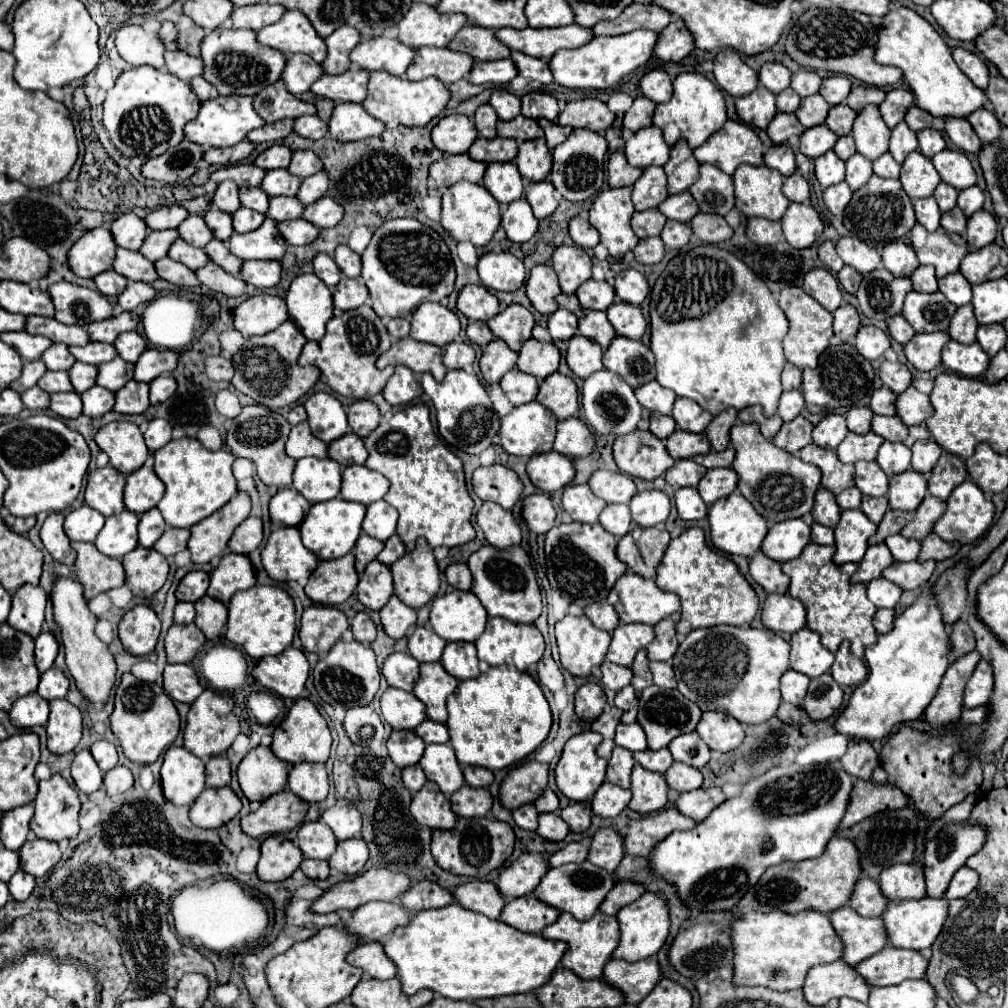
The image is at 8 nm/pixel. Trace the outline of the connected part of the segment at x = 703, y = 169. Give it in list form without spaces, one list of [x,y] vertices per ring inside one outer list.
[[[712,164],[700,166],[700,178],[692,184],[690,194],[700,206],[700,212],[726,216],[734,208],[734,184],[724,172]]]

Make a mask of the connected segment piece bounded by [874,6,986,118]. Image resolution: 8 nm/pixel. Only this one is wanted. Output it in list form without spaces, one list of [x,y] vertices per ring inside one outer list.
[[[892,8],[882,18],[882,26],[878,28],[874,60],[878,64],[900,68],[904,80],[910,84],[910,90],[916,98],[916,106],[930,112],[936,118],[966,118],[966,114],[982,108],[986,102],[986,94],[980,88],[974,88],[972,80],[964,76],[962,70],[956,66],[952,50],[946,46],[942,36],[936,36],[936,30],[910,8]]]

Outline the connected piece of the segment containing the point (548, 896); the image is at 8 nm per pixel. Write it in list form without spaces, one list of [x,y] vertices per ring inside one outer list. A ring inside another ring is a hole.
[[[582,862],[582,864],[566,864],[566,866],[550,868],[542,876],[534,894],[540,902],[556,908],[558,912],[568,912],[576,920],[588,920],[592,914],[596,914],[598,906],[602,904],[604,896],[612,890],[612,886],[614,886],[612,876],[606,870],[594,868],[594,864],[590,862]]]

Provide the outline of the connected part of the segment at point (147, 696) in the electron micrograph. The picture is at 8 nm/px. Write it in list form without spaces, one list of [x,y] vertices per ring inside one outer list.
[[[130,672],[122,674],[122,680],[116,688],[114,712],[110,716],[110,726],[118,738],[124,754],[138,764],[152,764],[156,758],[172,746],[180,732],[180,718],[172,698],[156,682],[142,682]]]

